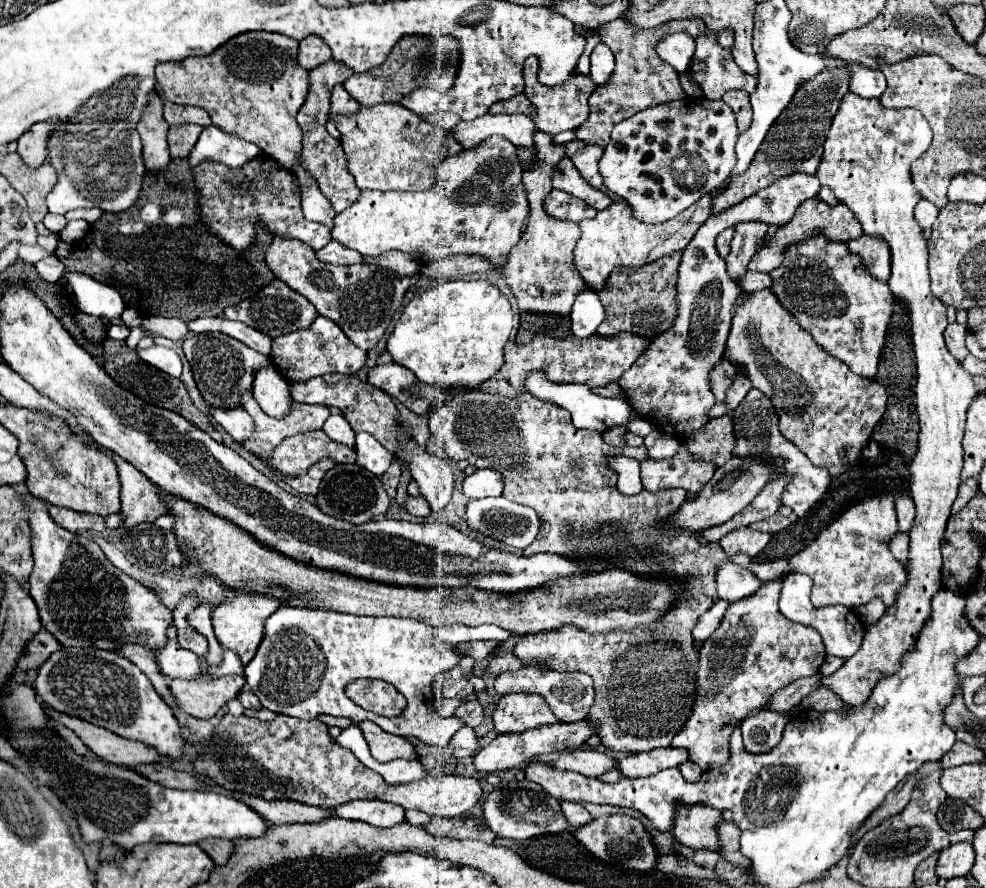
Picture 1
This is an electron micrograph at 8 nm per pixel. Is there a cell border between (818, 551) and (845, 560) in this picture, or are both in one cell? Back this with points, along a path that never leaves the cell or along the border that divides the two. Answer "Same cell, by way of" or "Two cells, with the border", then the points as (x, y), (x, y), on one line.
Same cell, by way of (827, 560)

